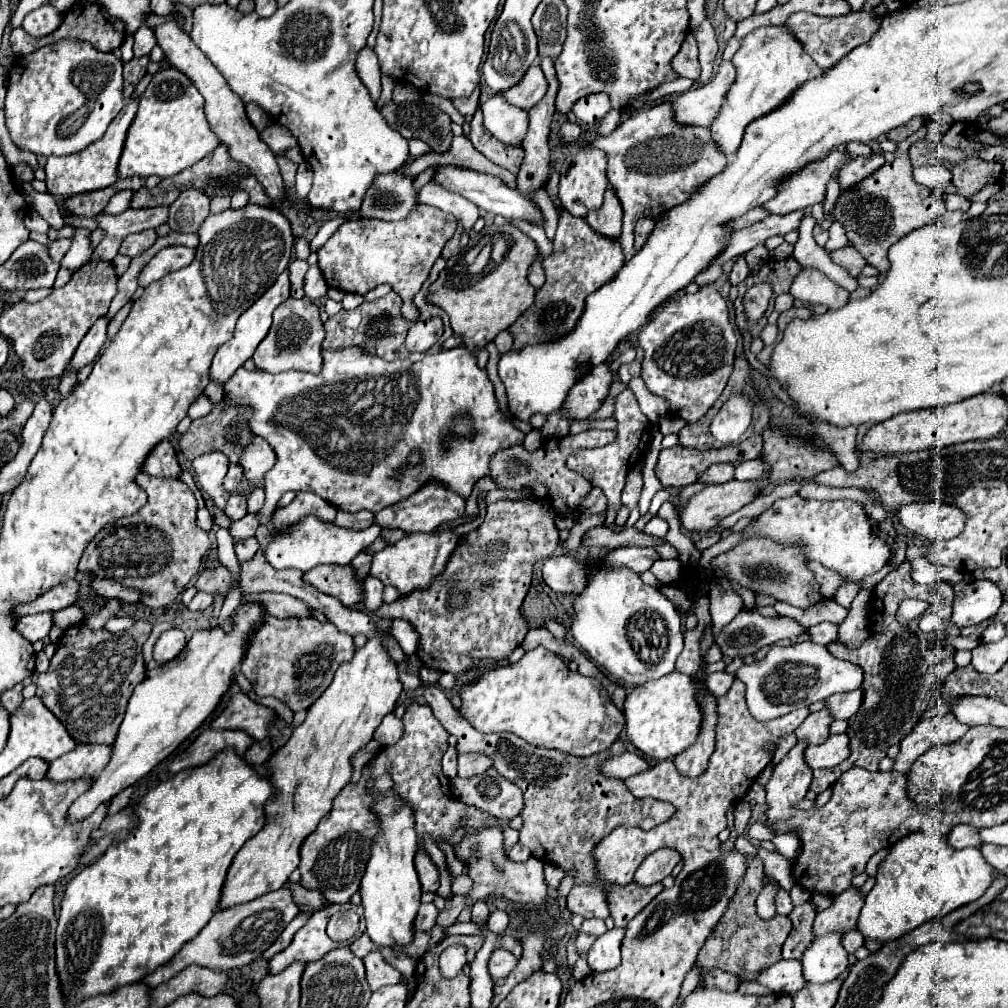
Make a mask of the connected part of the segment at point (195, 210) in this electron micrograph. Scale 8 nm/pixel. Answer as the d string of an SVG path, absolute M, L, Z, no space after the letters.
M184 191L170 207L168 207L168 227L180 233L196 233L204 219L210 215L208 211L210 199L204 193Z

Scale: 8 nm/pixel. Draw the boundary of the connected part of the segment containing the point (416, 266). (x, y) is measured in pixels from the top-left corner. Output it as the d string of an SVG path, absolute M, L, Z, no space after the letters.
M416 205L402 221L348 221L318 249L318 265L328 287L364 295L376 285L388 283L404 301L412 301L434 261L440 257L446 241L456 233L456 227L458 221L454 215L432 205Z

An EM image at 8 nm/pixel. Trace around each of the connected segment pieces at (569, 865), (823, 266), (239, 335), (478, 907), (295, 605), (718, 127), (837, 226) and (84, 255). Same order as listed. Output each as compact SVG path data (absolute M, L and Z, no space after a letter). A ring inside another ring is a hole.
M424 685L424 699L432 707L432 713L438 717L442 727L458 739L458 753L482 753L492 757L498 773L522 789L524 809L520 813L520 843L526 845L542 863L558 865L564 869L564 873L574 871L574 885L602 883L594 849L616 827L640 827L642 831L648 831L672 817L676 811L672 803L660 799L636 799L622 779L606 777L602 773L600 765L606 759L626 753L622 739L616 739L612 747L602 753L574 757L560 753L558 749L530 745L514 733L480 733L460 715L458 709L450 705L444 691L436 685Z
M808 213L808 217L804 217L804 221L800 223L800 229L798 229L798 241L794 245L794 257L796 257L796 261L802 267L816 267L826 277L832 277L834 283L838 283L848 293L852 293L858 287L856 277L852 277L844 267L836 265L830 259L830 255L824 253L824 249L814 241L814 237L812 237L814 225L816 225L816 221Z
M286 269L286 271L276 279L276 283L274 283L262 297L260 297L250 309L246 309L244 315L240 315L238 325L236 325L236 331L234 331L234 337L232 337L230 341L226 341L226 343L218 349L218 353L216 353L214 361L212 361L212 373L210 373L210 377L212 377L214 381L226 383L228 377L230 377L240 365L244 365L246 359L252 357L252 353L256 351L258 343L266 337L266 333L268 333L270 325L272 325L272 311L274 311L282 301L286 301L286 299L290 297L290 277L288 277L288 275L290 275L290 271Z
M478 901L472 905L472 921L474 923L486 923L488 915L490 915L490 911L488 911L488 905L484 901Z
M254 593L246 595L244 599L258 599L264 603L264 609L268 615L278 617L278 619L288 619L288 617L312 617L314 609L308 607L304 601L292 597L292 595L282 595L282 593Z
M768 25L748 33L740 41L740 49L732 57L732 63L736 63L736 81L722 105L720 117L716 117L710 127L716 145L724 155L736 153L744 135L744 127L750 121L782 105L804 81L822 75L822 69L810 59L804 45L796 39L788 25Z
M838 219L832 221L832 227L830 227L828 231L830 231L830 239L828 239L828 243L824 245L824 249L826 249L828 253L834 251L834 249L838 249L838 247L846 247L846 245L848 245L848 237L846 237L844 225L842 225Z
M76 229L76 235L72 237L70 251L62 257L60 266L70 271L78 271L84 263L90 261L92 247L90 247L90 231L88 229Z

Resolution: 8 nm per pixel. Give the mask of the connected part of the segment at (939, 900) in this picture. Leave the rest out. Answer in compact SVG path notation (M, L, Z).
M916 831L900 839L896 845L892 845L890 855L880 863L878 873L876 873L876 885L872 891L866 895L866 903L862 907L862 913L858 917L856 929L864 935L864 939L872 939L878 943L886 943L892 939L898 939L906 935L908 931L920 927L922 923L930 919L942 919L950 911L976 901L978 897L984 895L988 885L992 883L992 865L986 863L978 847L968 847L962 851L956 851L944 841L942 833L932 833L932 831Z

